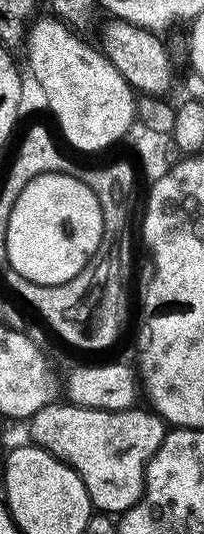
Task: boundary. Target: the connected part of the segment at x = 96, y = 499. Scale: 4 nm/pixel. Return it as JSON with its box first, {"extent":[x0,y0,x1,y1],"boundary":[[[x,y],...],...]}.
{"extent":[32,401,167,515],"boundary":[[[58,401],[33,416],[32,442],[63,461],[83,481],[94,508],[105,515],[126,515],[145,496],[147,469],[167,434],[165,420],[152,410],[96,411]]]}

